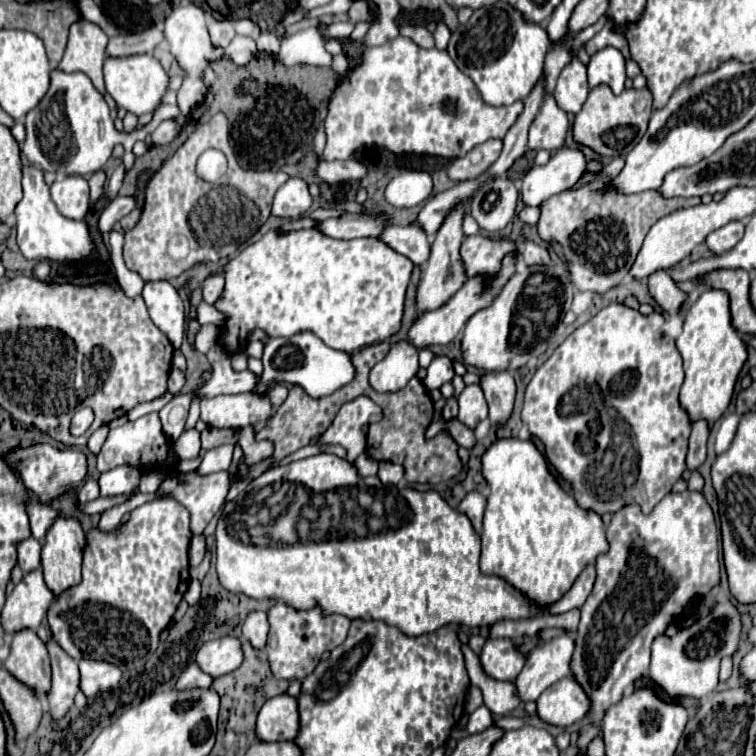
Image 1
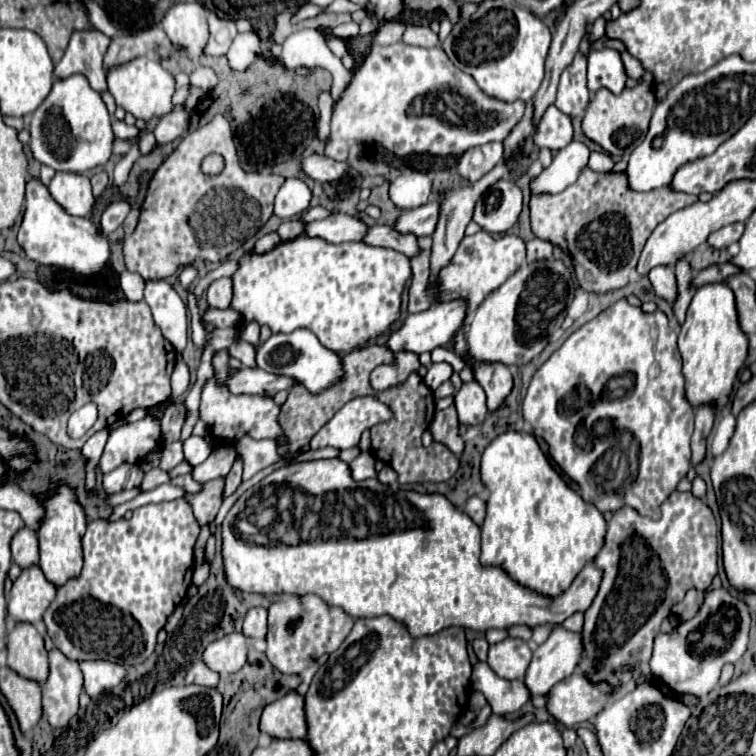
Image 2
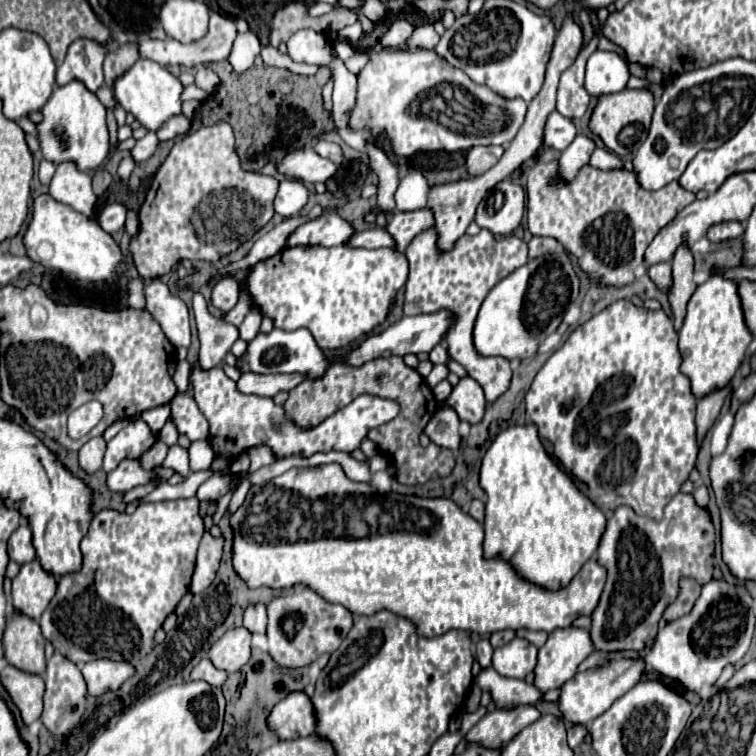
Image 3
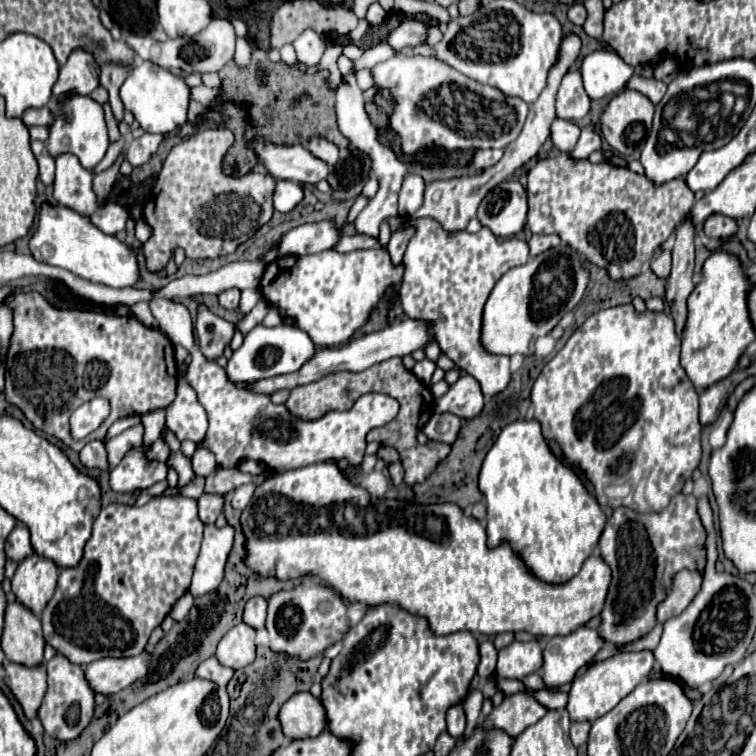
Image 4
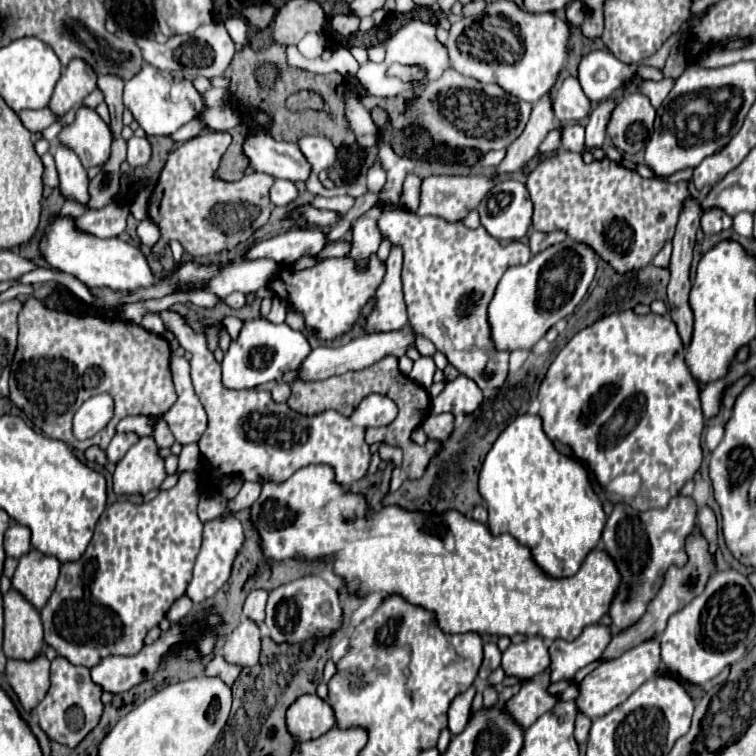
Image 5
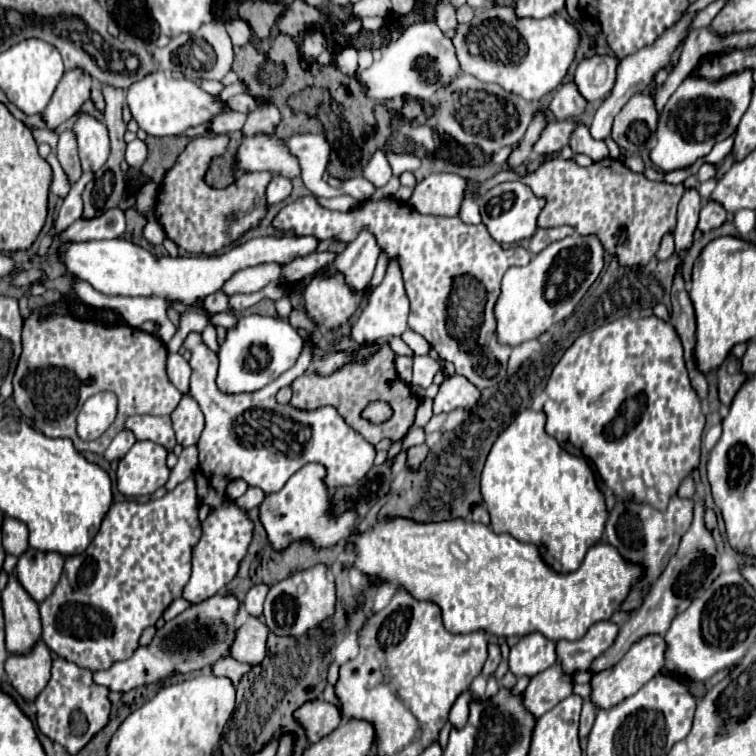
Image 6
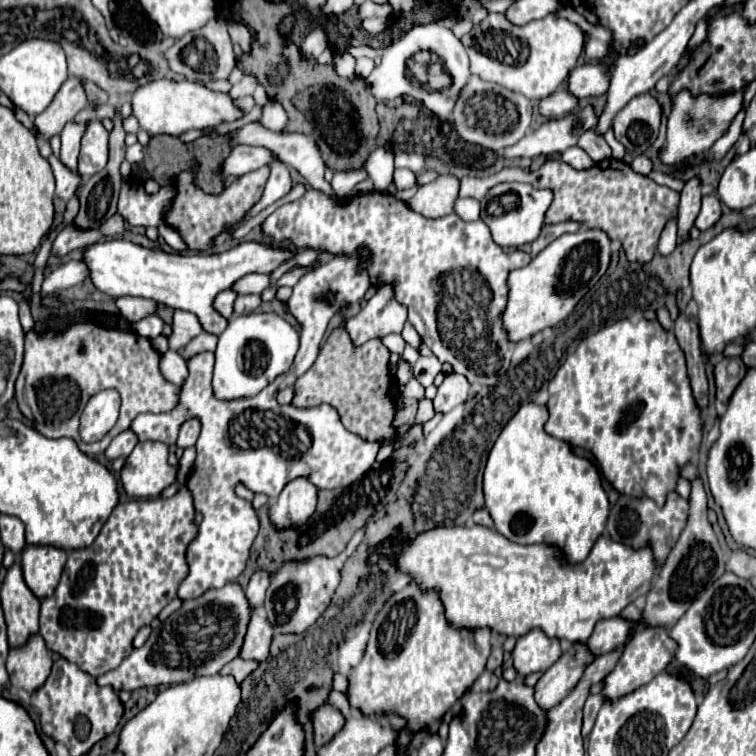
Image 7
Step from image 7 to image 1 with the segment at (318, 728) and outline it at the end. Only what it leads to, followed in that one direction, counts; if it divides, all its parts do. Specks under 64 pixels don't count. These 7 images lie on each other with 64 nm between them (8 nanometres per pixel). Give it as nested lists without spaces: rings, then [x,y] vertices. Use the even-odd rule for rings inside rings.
[[[280,694],[270,698],[260,714],[256,724],[256,734],[264,742],[294,740],[300,732],[300,714],[298,700],[290,694]]]

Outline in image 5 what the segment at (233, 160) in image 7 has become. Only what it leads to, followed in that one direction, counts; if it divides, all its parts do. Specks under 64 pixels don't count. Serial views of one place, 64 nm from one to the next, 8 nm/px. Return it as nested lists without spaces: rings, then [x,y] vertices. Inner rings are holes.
[[[268,130],[252,132],[244,142],[244,156],[250,162],[250,168],[256,172],[266,172],[274,178],[286,180],[306,180],[310,164],[302,156],[296,144],[278,142],[270,136]]]

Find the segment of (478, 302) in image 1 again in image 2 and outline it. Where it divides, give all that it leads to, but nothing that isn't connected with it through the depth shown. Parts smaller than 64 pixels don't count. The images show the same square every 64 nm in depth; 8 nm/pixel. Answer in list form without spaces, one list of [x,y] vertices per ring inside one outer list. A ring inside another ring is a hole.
[[[462,300],[436,304],[420,314],[410,314],[398,330],[390,332],[390,336],[386,340],[386,348],[390,352],[414,352],[414,354],[432,352],[436,346],[448,344],[452,340],[454,332],[464,324],[464,320],[466,320],[466,304]]]

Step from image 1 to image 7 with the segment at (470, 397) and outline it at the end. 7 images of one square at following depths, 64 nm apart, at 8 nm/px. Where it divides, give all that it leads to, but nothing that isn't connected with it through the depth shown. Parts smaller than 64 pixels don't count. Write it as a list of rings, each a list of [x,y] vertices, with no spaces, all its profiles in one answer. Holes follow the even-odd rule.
[[[448,374],[444,382],[438,386],[438,394],[434,398],[434,410],[440,414],[450,412],[454,406],[468,400],[470,384],[462,374]]]

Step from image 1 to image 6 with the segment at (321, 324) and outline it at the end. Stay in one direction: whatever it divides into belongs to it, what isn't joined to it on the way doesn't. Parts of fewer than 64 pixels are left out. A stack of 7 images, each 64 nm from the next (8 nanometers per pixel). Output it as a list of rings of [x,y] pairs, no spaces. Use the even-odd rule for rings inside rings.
[[[340,274],[334,278],[314,278],[304,290],[308,316],[324,328],[336,328],[344,324],[364,296],[366,292],[352,294]]]

